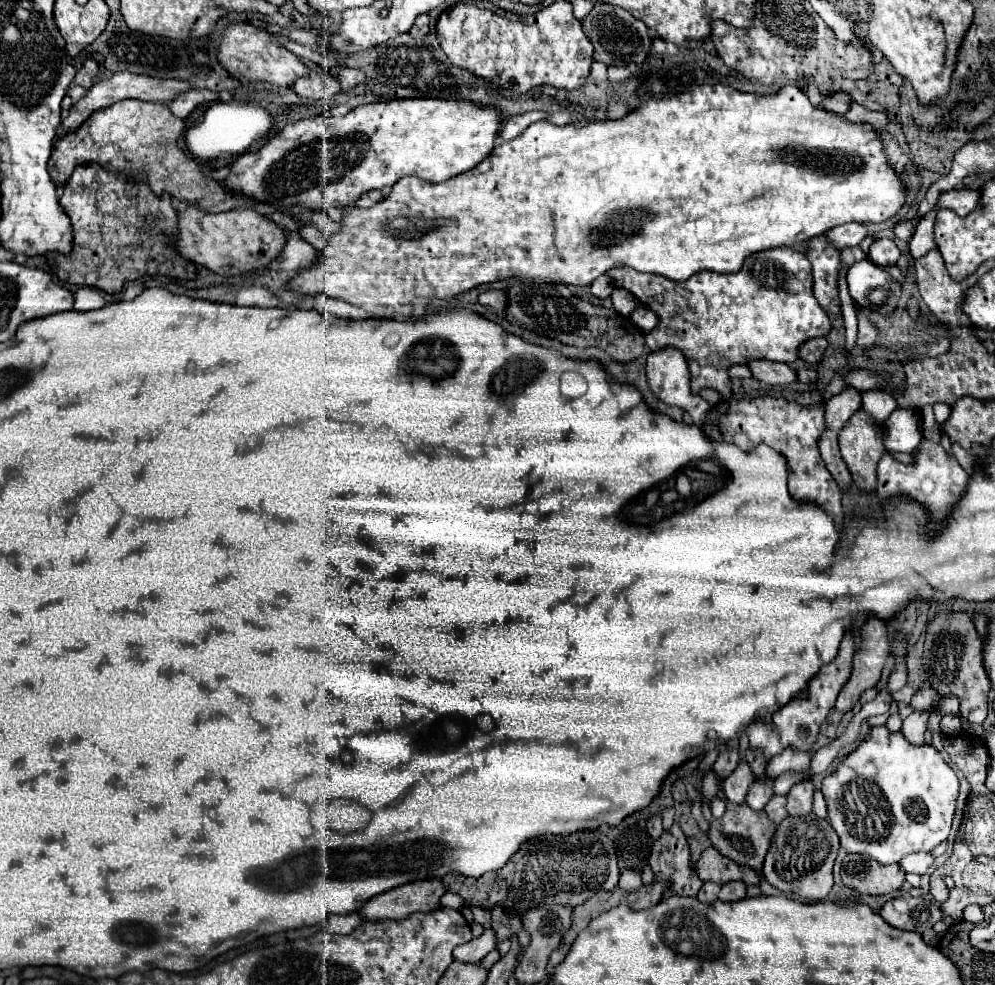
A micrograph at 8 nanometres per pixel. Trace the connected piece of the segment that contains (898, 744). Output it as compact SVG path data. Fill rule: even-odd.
M876 726L834 774L822 780L822 794L840 846L888 866L912 852L930 852L948 838L960 782L936 748L912 746L902 732Z

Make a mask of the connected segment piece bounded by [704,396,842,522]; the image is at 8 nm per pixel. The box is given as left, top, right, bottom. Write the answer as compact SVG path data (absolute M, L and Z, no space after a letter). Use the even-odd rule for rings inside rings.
M740 398L734 402L718 402L704 424L704 434L710 440L718 442L734 442L742 450L750 450L758 444L768 444L776 452L784 454L788 460L788 486L794 498L810 500L818 506L836 514L836 522L842 520L842 504L840 504L840 490L836 480L826 470L824 460L818 452L818 438L824 432L824 408L822 404L806 408L798 406L796 402L788 402L784 398L748 399ZM724 411L726 411L724 413Z

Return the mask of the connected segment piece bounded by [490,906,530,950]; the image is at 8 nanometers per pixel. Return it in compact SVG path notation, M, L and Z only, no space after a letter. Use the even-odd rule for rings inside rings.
M496 906L496 908L492 910L492 924L490 924L490 928L492 928L494 934L496 934L496 942L498 942L498 944L504 942L504 938L510 940L512 936L518 936L518 942L520 942L522 950L528 946L530 936L522 930L520 920L518 920L516 916L510 918L510 914L504 914L504 910L502 910L500 906Z

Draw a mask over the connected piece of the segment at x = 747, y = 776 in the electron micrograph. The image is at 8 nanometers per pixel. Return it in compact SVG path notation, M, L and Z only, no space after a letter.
M740 760L736 770L724 780L724 794L730 802L742 804L746 802L746 792L750 784L754 782L754 774L750 770L750 764L746 760Z

